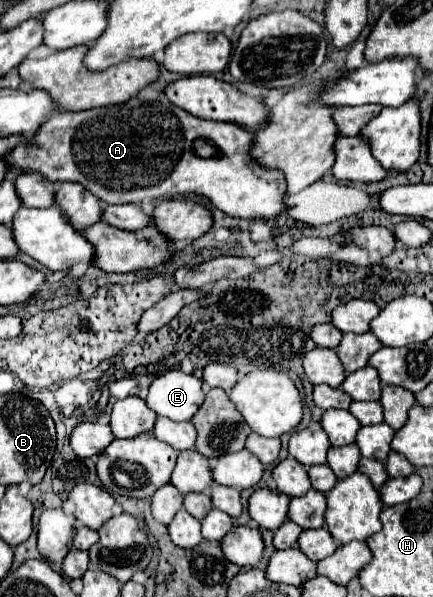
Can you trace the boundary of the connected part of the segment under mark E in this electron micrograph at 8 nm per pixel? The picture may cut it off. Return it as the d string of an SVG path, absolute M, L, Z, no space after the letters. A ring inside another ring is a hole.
M171 369L157 377L145 399L147 407L171 421L189 421L205 399L203 381L181 369Z

